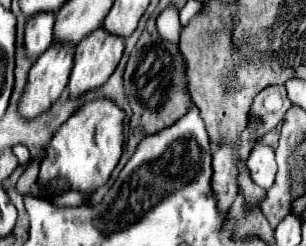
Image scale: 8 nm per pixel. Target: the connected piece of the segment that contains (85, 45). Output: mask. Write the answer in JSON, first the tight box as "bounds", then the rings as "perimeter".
{"bounds":[69,29,125,97],"perimeter":[[[95,29],[75,47],[75,61],[69,77],[69,97],[79,97],[107,83],[115,71],[125,41],[103,29]]]}

